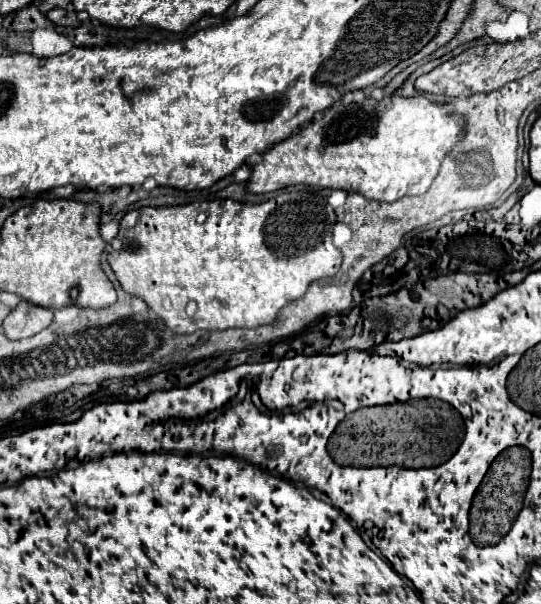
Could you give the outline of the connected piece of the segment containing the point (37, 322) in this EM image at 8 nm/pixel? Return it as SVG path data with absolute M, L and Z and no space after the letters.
M21 300L11 310L11 314L5 318L3 332L11 340L31 338L31 336L35 336L41 330L45 330L45 328L51 326L53 314L55 314L55 310L51 310L51 308L41 308L41 306L33 304L33 302Z

